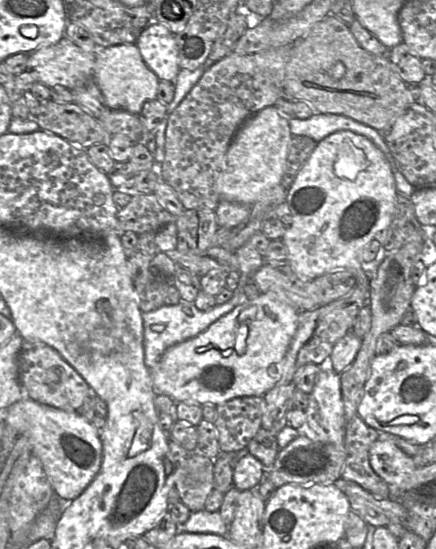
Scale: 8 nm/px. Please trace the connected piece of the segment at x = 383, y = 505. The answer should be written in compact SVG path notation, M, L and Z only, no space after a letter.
M339 479L334 482L347 496L351 510L358 514L368 526L378 528L391 522L403 523L406 509L394 498L377 499L353 481Z

